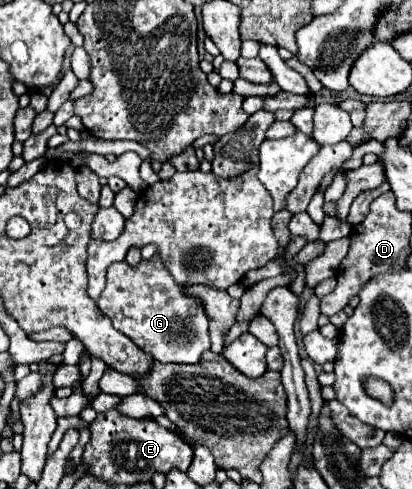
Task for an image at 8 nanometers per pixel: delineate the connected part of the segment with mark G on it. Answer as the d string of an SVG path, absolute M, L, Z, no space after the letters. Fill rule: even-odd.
M158 254L134 268L126 262L112 264L106 274L106 288L98 298L98 308L112 320L116 330L160 362L196 364L200 354L210 348L208 318L202 304L182 294L182 286L172 280Z

